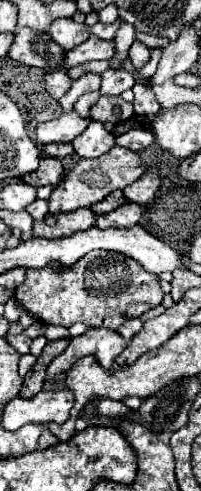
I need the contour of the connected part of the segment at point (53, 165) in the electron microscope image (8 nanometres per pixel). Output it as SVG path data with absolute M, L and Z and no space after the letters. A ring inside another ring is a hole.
M42 158L38 170L32 174L20 176L20 180L32 186L46 186L46 184L56 186L62 180L62 164L58 158Z

